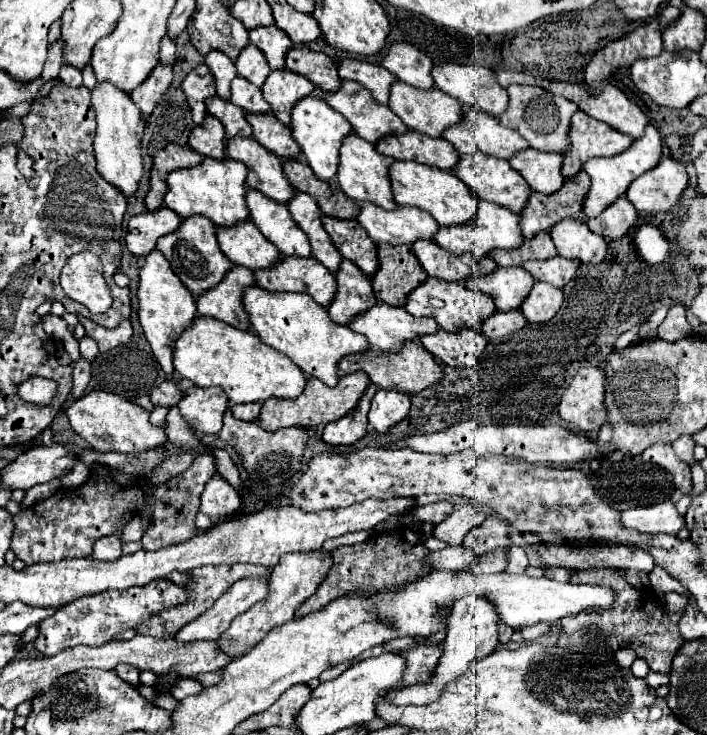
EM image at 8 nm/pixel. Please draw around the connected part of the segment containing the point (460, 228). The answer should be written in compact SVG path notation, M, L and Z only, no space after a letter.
M479 200L477 216L471 222L457 224L457 226L441 226L435 234L435 242L445 250L451 250L453 254L471 252L477 258L483 258L493 248L517 248L521 246L521 240L523 236L519 230L519 214L487 200Z

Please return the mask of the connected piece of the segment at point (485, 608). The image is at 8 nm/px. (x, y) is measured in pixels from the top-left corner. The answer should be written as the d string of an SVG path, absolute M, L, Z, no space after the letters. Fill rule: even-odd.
M465 596L461 600L457 600L457 604L453 606L453 616L449 616L449 628L447 628L447 636L445 640L439 644L441 646L441 658L437 662L437 666L433 668L433 674L429 676L427 682L419 682L413 686L405 686L405 688L397 688L391 690L385 700L389 700L389 704L431 704L435 702L447 684L459 680L461 676L465 676L471 668L471 664L479 658L489 656L495 648L497 648L497 616L493 616L493 608L489 608L489 604L485 604L485 600L481 600L479 596Z

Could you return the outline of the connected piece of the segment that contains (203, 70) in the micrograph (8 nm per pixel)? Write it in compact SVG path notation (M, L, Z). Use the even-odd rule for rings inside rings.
M199 64L197 68L193 68L183 84L181 84L189 108L191 108L191 116L197 124L201 124L203 116L205 116L205 98L215 96L215 84L213 84L213 76L209 72L209 68L205 64Z

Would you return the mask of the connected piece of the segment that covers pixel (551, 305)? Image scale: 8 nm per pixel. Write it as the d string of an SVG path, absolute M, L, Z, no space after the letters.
M535 282L529 296L521 304L521 312L527 318L527 322L539 324L549 322L563 302L563 290L547 284L547 282Z

